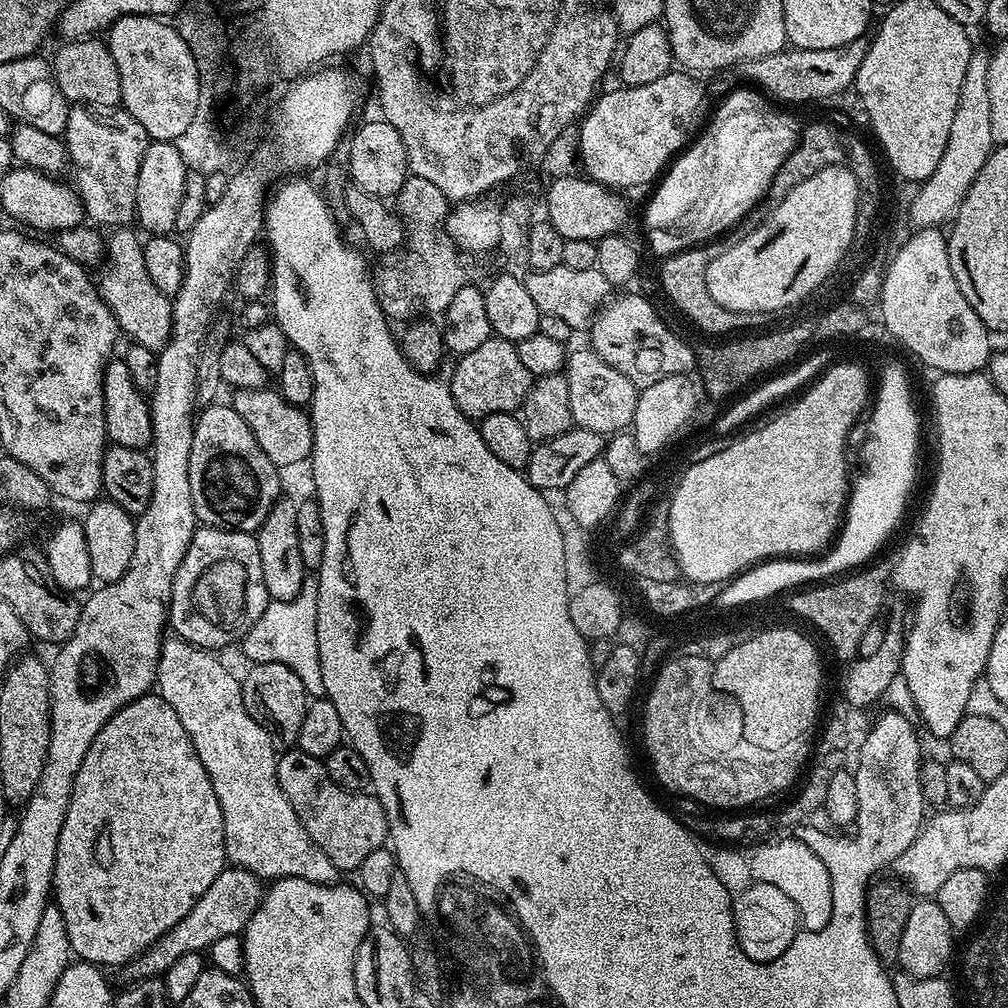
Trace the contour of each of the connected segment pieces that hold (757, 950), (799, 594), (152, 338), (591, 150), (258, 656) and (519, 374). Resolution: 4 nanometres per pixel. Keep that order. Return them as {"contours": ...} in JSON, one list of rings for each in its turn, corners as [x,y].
{"contours":[[[[760,882],[751,883],[733,897],[732,925],[743,953],[752,961],[762,962],[780,957],[800,928],[798,910],[790,897],[771,884]]],[[[887,561],[873,566],[865,567],[852,575],[837,579],[835,582],[826,582],[801,589],[793,593],[791,595],[793,597],[788,602],[790,612],[798,610],[804,614],[804,617],[812,618],[832,636],[832,640],[836,640],[834,654],[839,661],[850,662],[858,656],[862,637],[878,618],[877,614],[882,606],[884,594],[886,590],[888,591],[891,581],[891,563]]],[[[120,226],[113,231],[116,233],[112,237],[107,237],[106,259],[99,269],[98,291],[114,314],[117,329],[123,335],[125,332],[131,343],[141,344],[151,352],[159,353],[172,333],[172,302],[158,290],[158,286],[154,286],[154,282],[150,282],[144,265],[141,237],[136,237],[132,230],[131,227]]],[[[671,70],[664,77],[646,85],[617,86],[618,88],[606,93],[605,96],[597,95],[578,124],[580,130],[578,164],[582,172],[584,168],[583,175],[609,190],[640,188],[648,183],[651,185],[701,127],[700,103],[704,100],[704,88],[696,80],[699,79],[687,71]]],[[[305,579],[302,590],[298,590],[298,598],[290,598],[290,602],[269,600],[266,610],[250,626],[244,636],[242,647],[244,656],[252,664],[278,662],[288,666],[294,674],[298,674],[309,697],[324,696],[322,682],[322,662],[318,658],[318,586],[319,579]]],[[[492,335],[482,346],[470,350],[470,354],[459,357],[455,361],[456,369],[452,372],[450,387],[452,397],[462,410],[462,414],[479,422],[485,416],[499,412],[516,412],[532,388],[533,376],[518,358],[518,350],[511,340],[503,340],[501,336]]]]}

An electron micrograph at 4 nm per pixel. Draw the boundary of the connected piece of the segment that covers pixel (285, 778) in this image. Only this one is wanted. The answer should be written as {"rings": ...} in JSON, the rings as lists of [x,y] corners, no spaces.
{"rings":[[[299,750],[281,751],[276,762],[276,773],[282,794],[286,794],[290,806],[294,806],[294,814],[298,814],[298,822],[302,822],[306,834],[310,834],[337,870],[355,870],[369,854],[374,854],[374,850],[385,847],[388,819],[379,800],[367,791],[342,790],[342,786],[330,778],[321,757]]]}

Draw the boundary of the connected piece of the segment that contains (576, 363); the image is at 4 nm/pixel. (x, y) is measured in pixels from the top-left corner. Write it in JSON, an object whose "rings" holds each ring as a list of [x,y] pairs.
{"rings":[[[591,347],[576,348],[567,353],[562,374],[570,386],[570,414],[577,428],[594,430],[605,438],[631,429],[634,406],[638,406],[640,393],[630,378],[604,362]]]}

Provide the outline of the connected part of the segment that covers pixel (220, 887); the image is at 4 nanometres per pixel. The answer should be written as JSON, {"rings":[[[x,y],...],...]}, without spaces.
{"rings":[[[225,866],[218,878],[210,882],[210,890],[206,890],[206,894],[202,894],[202,898],[194,902],[190,914],[186,914],[186,918],[178,922],[178,926],[174,926],[165,936],[158,938],[135,960],[123,965],[125,981],[135,982],[163,977],[168,968],[174,966],[178,958],[182,958],[182,954],[203,953],[211,949],[212,944],[218,942],[218,938],[240,936],[250,918],[254,918],[254,910],[258,910],[264,893],[265,889],[259,876],[245,868]]]}

